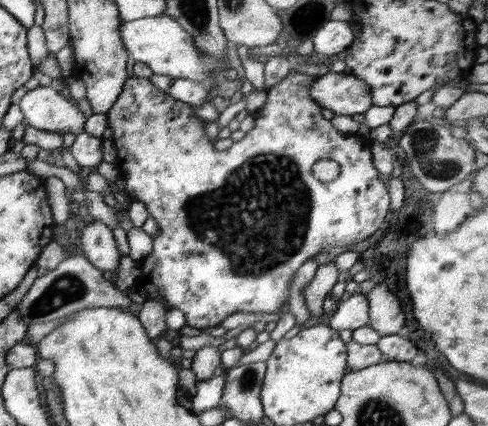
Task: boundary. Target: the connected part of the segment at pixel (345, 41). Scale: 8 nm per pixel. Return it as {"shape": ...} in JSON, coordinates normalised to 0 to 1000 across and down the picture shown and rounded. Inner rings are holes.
{"shape":[[[676,45],[666,52],[639,92],[643,120],[676,131],[711,117],[730,87],[719,61],[715,49]]]}

